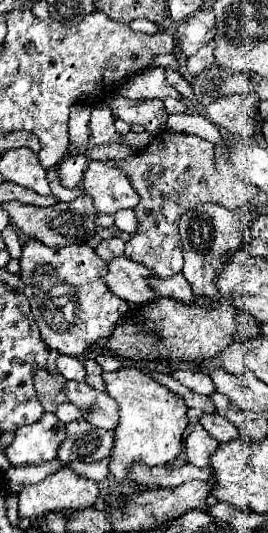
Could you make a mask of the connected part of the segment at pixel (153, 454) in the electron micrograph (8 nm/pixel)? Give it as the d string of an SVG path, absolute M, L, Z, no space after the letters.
M121 368L117 372L103 372L103 382L105 382L105 392L119 402L119 424L113 430L115 442L113 442L113 450L109 456L109 472L117 478L117 482L122 483L123 479L131 474L133 464L145 464L153 468L153 466L163 466L175 460L181 454L183 432L189 422L185 414L187 406L181 400L181 396L173 394L169 388L155 382L149 374L143 374L137 368Z

